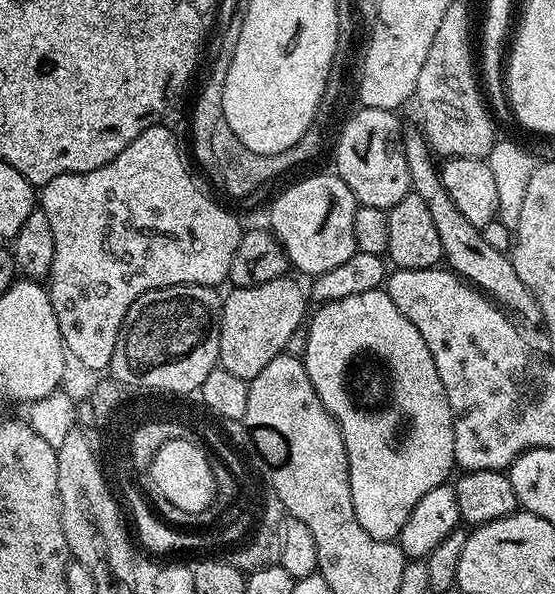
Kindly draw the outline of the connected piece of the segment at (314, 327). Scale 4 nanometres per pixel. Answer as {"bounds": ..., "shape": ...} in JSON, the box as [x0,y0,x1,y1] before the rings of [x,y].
{"bounds":[303,288,455,541],"shape":[[[384,288],[363,291],[363,295],[351,295],[347,299],[326,301],[318,309],[321,310],[314,317],[312,314],[307,321],[309,334],[303,360],[307,375],[323,407],[327,407],[327,411],[337,421],[337,426],[340,427],[343,435],[343,443],[347,447],[349,486],[351,487],[351,503],[355,507],[355,519],[359,519],[359,527],[363,527],[363,531],[367,531],[371,539],[391,541],[400,538],[411,511],[415,511],[415,503],[419,503],[419,499],[423,499],[427,491],[435,491],[435,487],[446,484],[455,473],[453,412],[451,403],[447,403],[447,391],[443,391],[443,379],[439,379],[439,371],[435,371],[435,359],[431,359],[431,351],[427,351],[427,343],[423,343],[423,335],[419,335],[415,323],[411,323],[411,319],[407,319],[407,315],[403,315],[403,311],[395,307],[395,303],[391,303],[389,294]]]}

